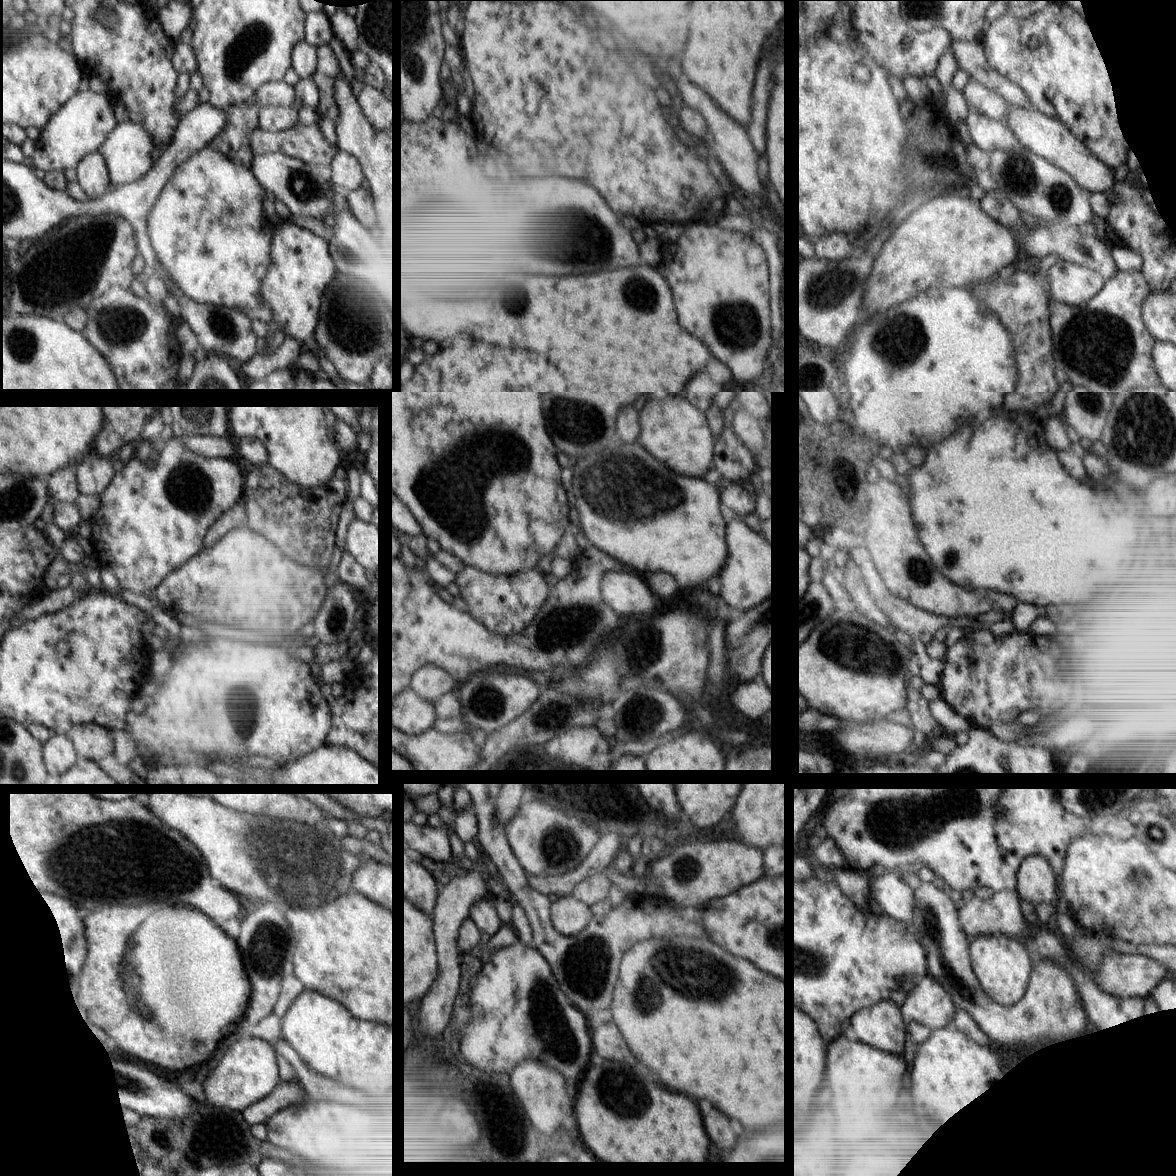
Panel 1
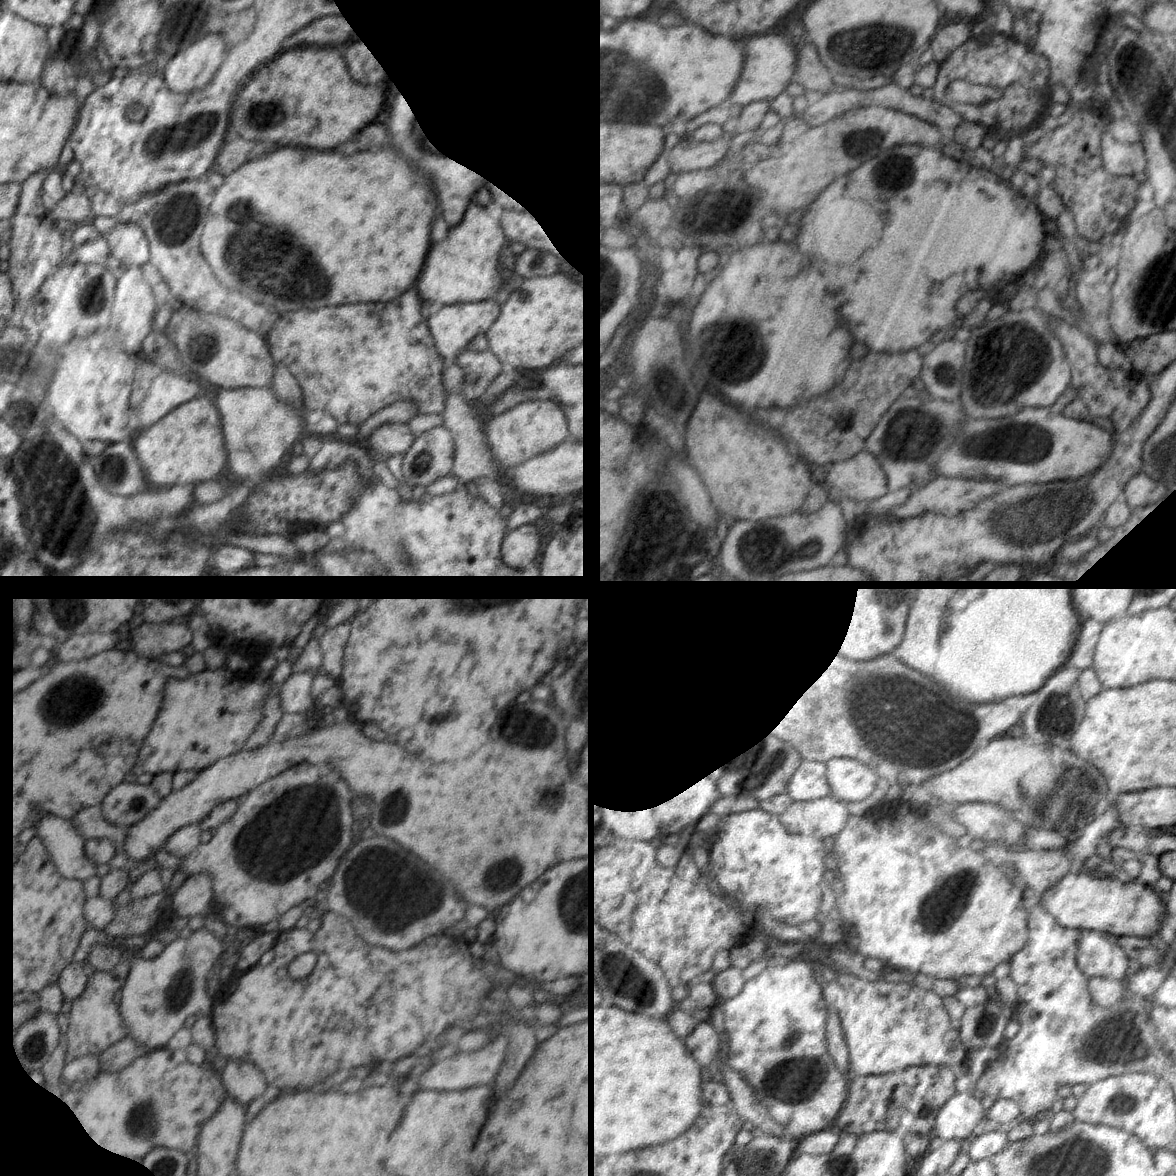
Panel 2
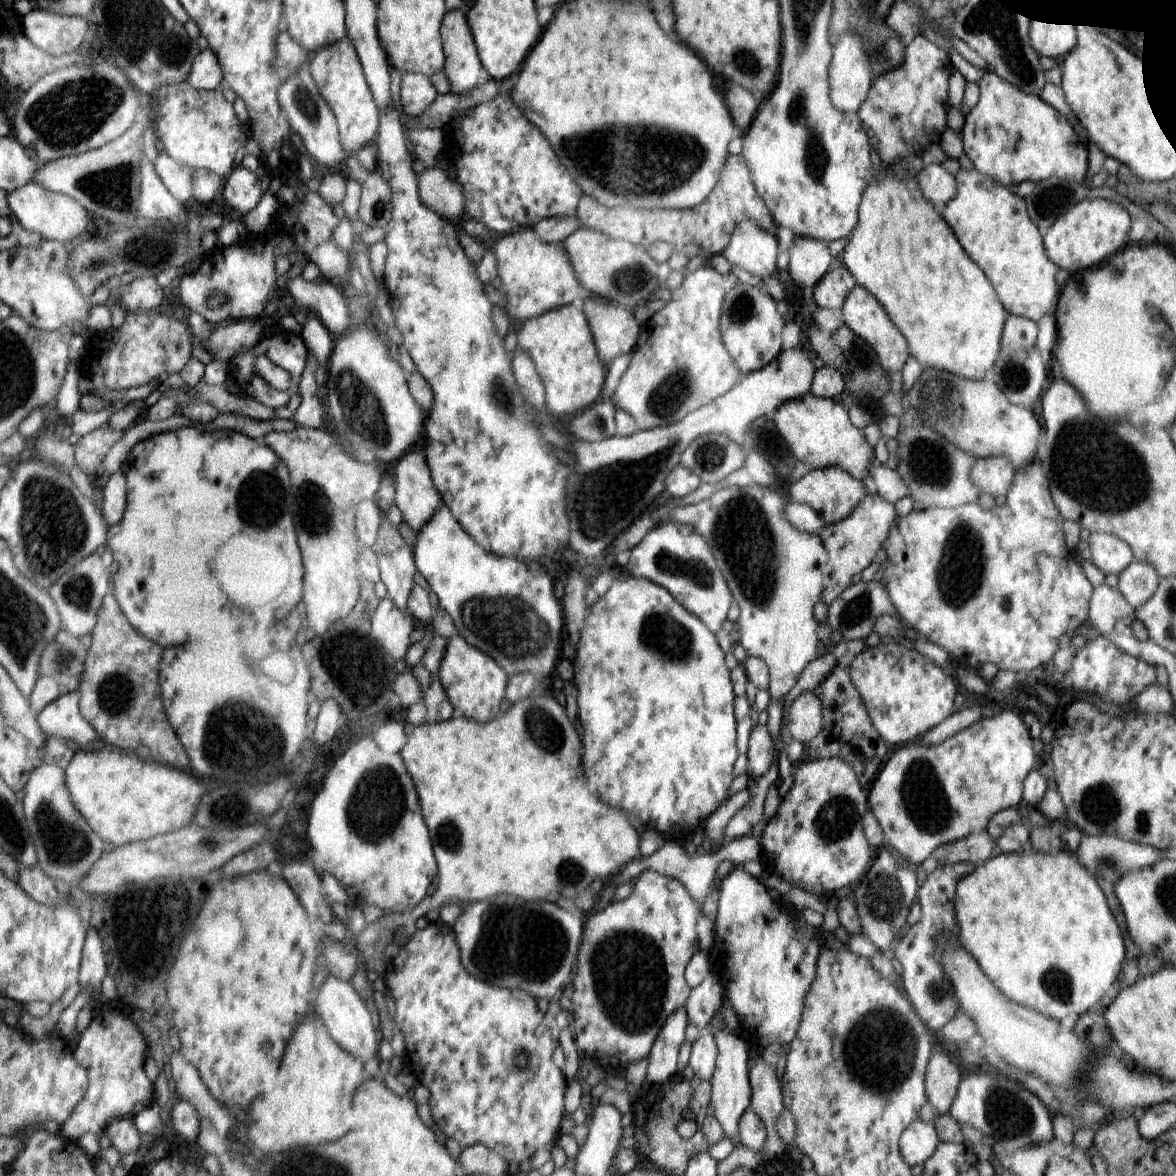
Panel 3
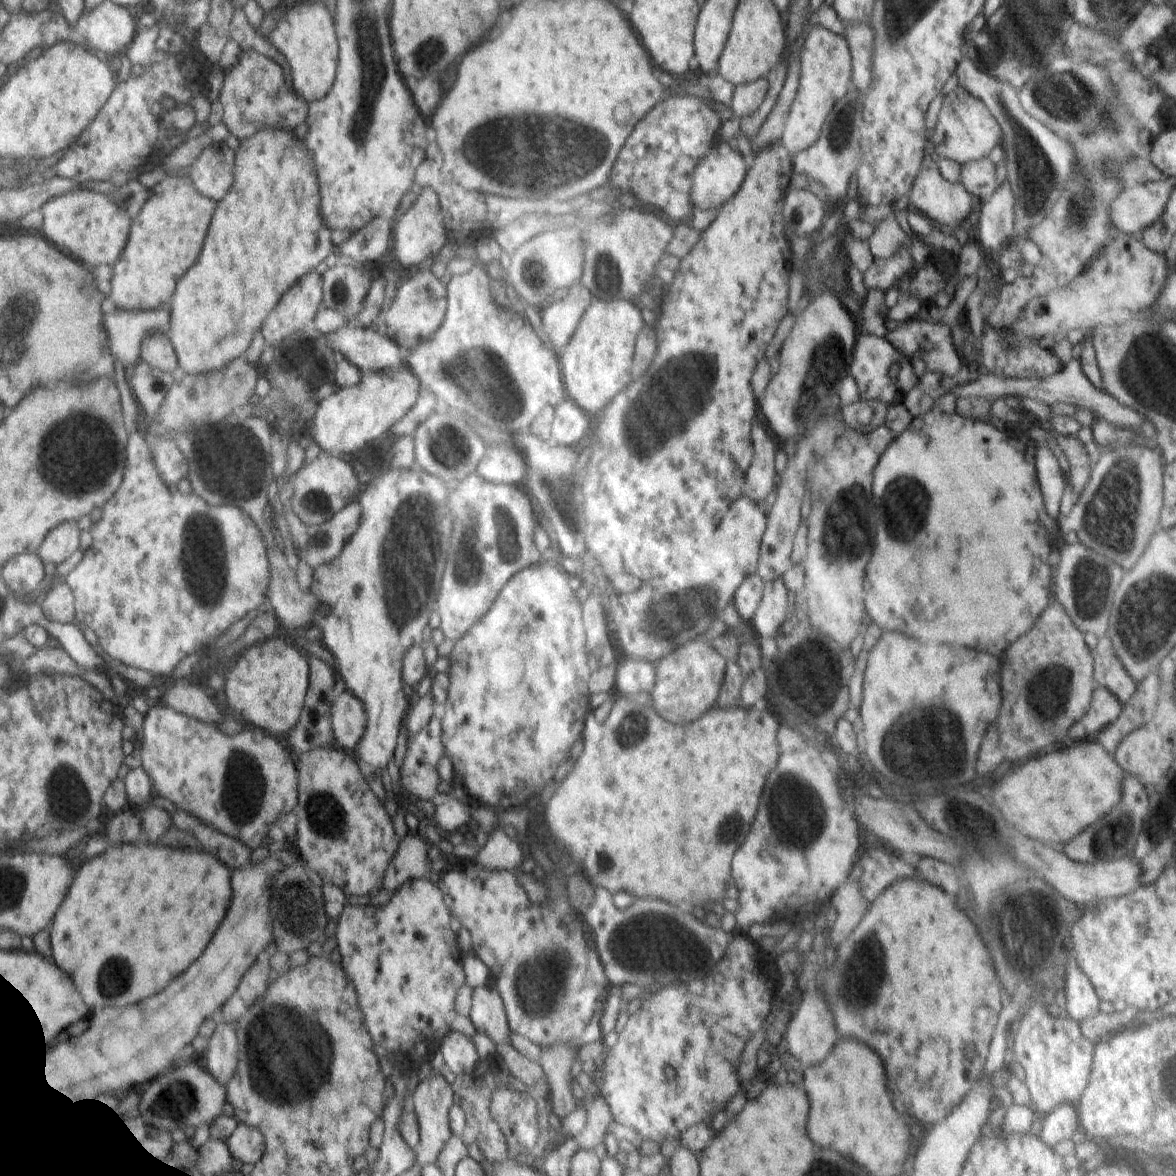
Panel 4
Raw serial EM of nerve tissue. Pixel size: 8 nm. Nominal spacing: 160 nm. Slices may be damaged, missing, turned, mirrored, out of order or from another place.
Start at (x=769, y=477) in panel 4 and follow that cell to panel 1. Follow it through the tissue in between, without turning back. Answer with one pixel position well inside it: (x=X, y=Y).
(x=751, y=573)

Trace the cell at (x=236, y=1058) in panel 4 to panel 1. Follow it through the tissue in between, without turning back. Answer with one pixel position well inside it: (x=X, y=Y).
(x=93, y=174)

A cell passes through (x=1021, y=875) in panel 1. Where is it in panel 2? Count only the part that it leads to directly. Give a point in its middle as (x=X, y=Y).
(x=520, y=546)

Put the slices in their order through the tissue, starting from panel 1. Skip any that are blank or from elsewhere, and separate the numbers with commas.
1, 2, 3, 4

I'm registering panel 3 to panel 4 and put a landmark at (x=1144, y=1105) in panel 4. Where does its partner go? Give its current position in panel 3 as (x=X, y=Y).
(x=31, y=1105)

